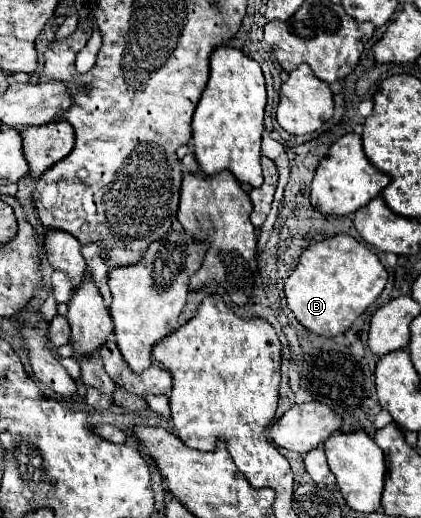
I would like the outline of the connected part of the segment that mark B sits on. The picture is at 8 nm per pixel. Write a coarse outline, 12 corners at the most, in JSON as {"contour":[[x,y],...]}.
{"contour":[[337,234],[309,246],[287,304],[333,338],[371,306],[387,270]]}

